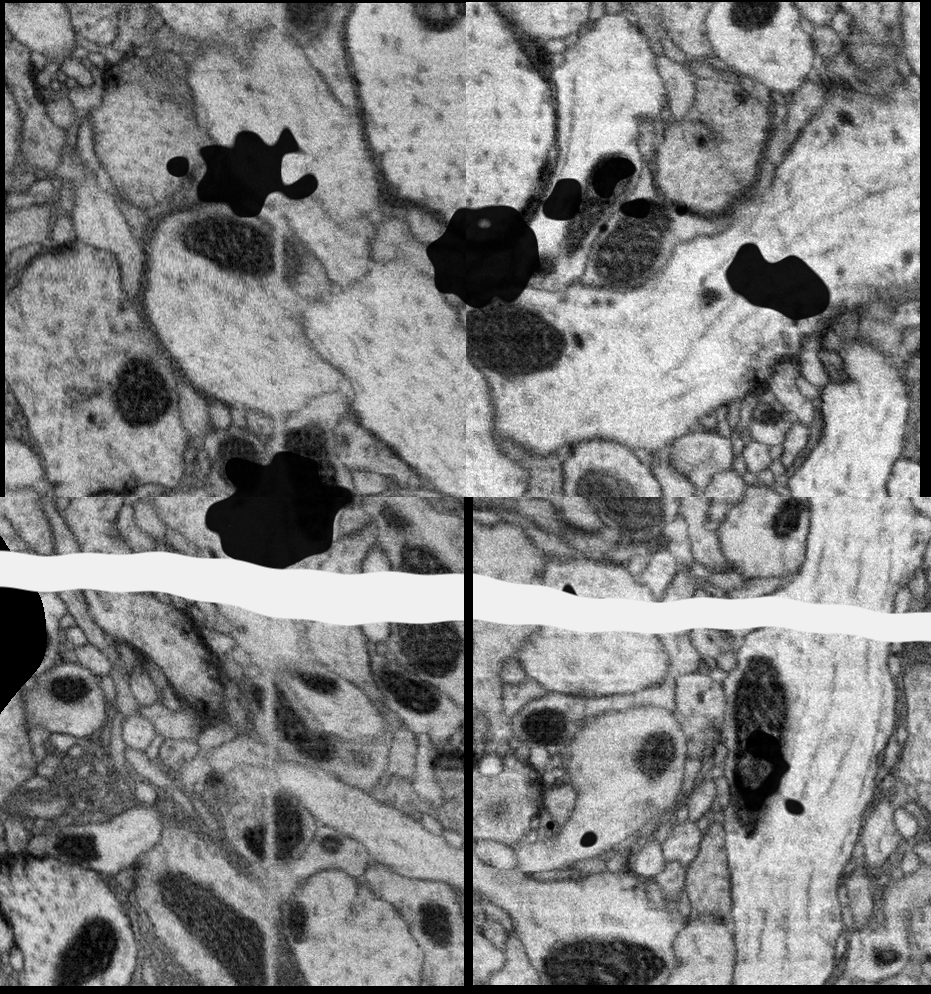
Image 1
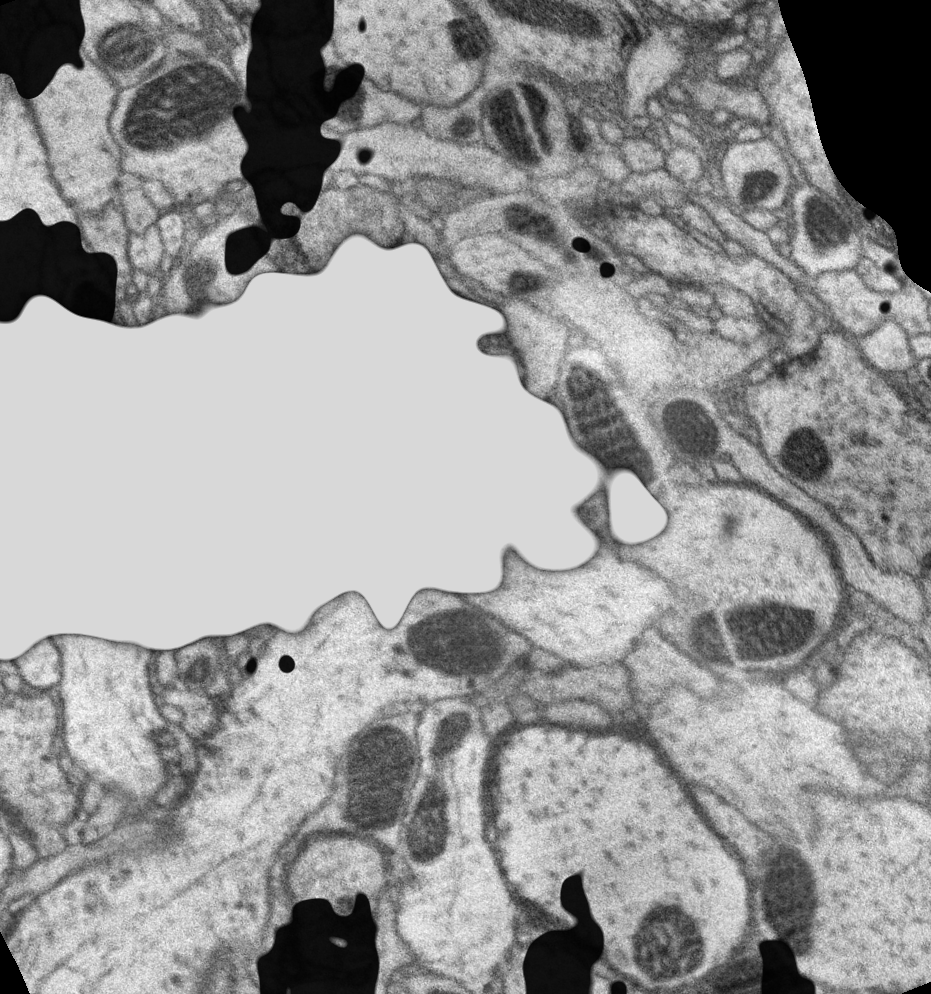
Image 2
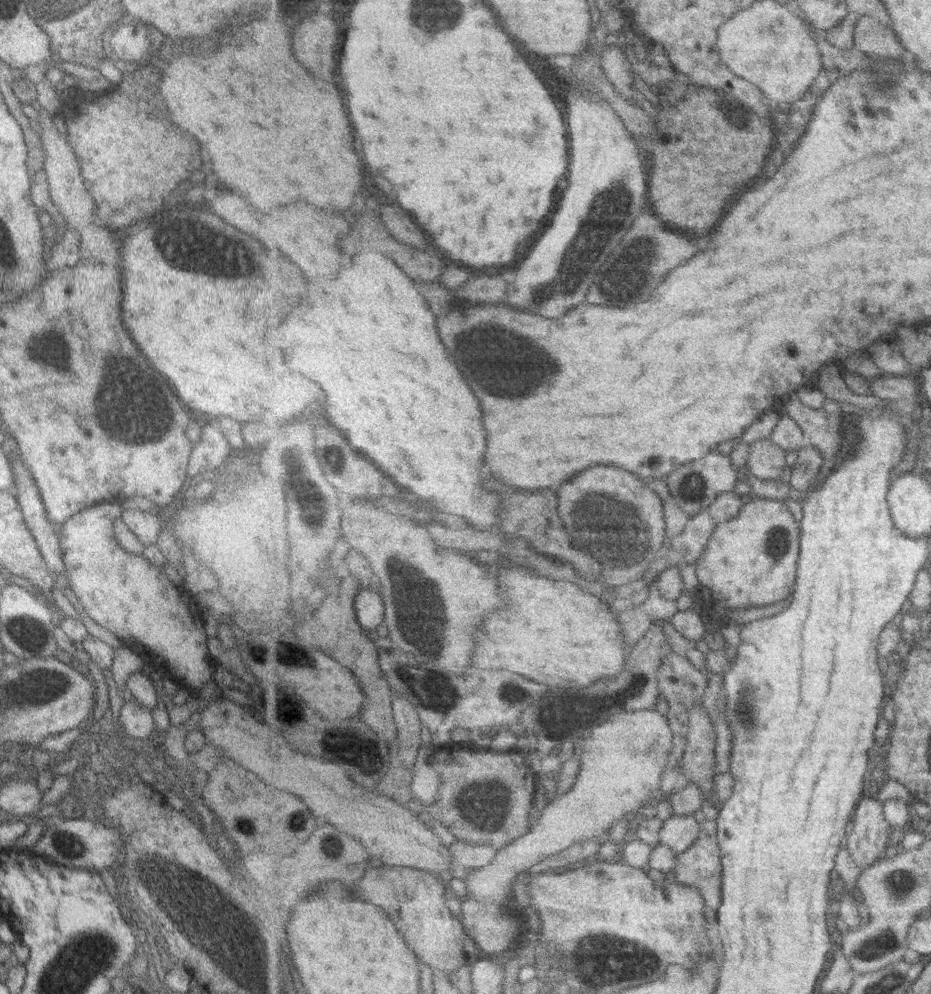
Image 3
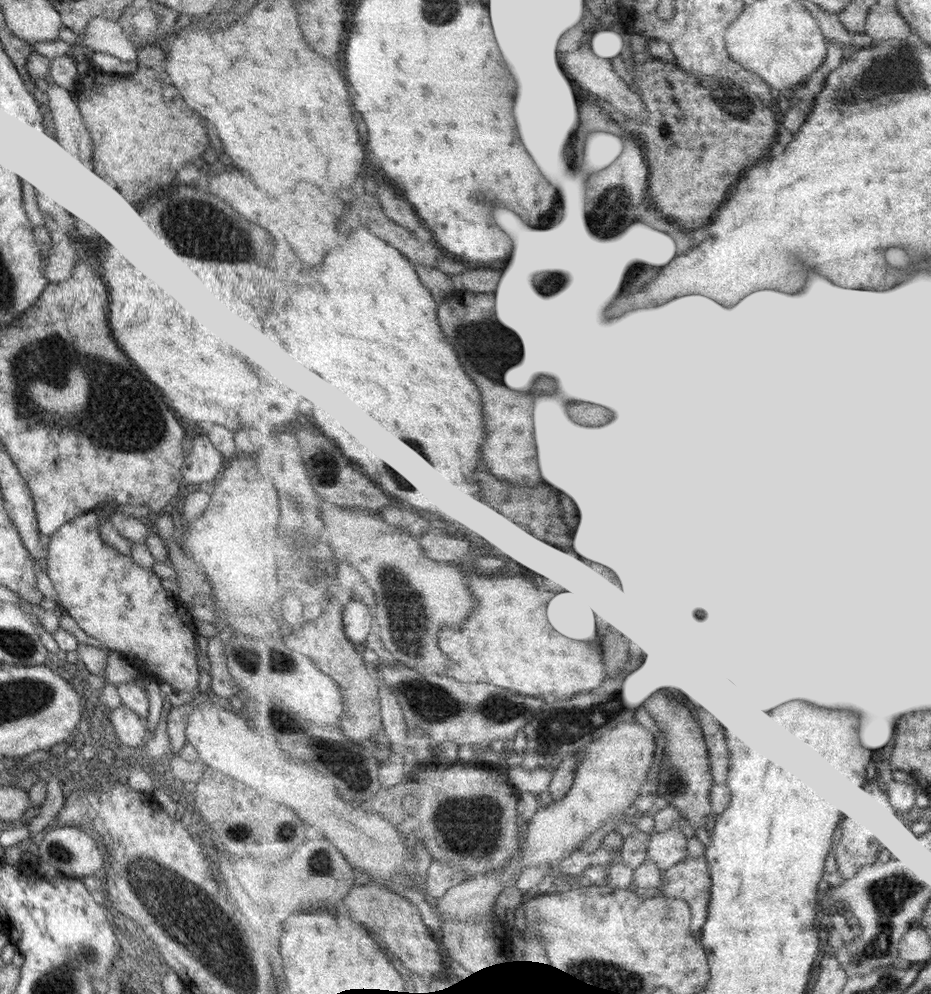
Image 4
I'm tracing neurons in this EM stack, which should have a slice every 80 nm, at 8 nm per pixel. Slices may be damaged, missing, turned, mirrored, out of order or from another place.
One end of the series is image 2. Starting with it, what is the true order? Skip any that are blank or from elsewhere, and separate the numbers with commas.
2, 1, 3, 4

